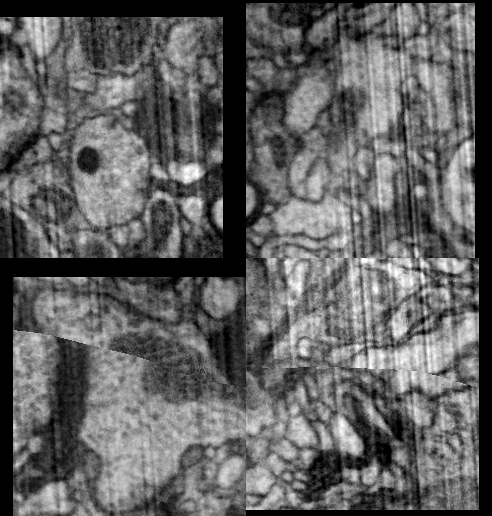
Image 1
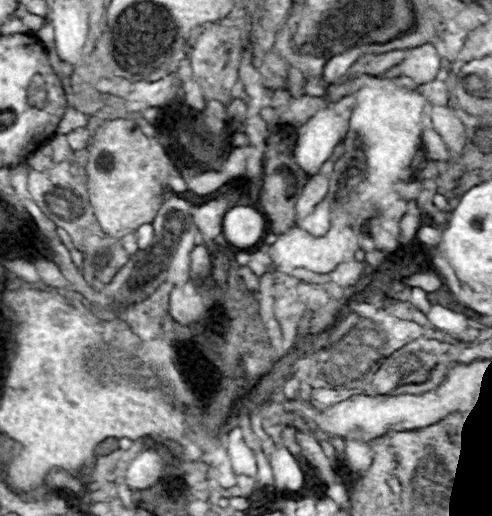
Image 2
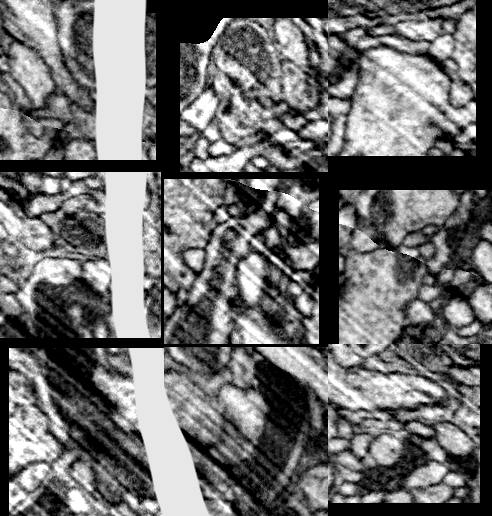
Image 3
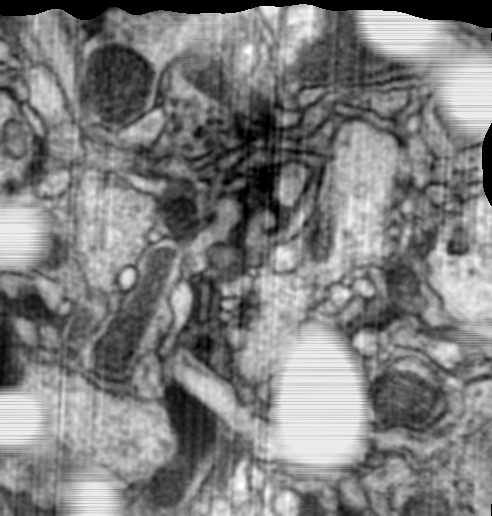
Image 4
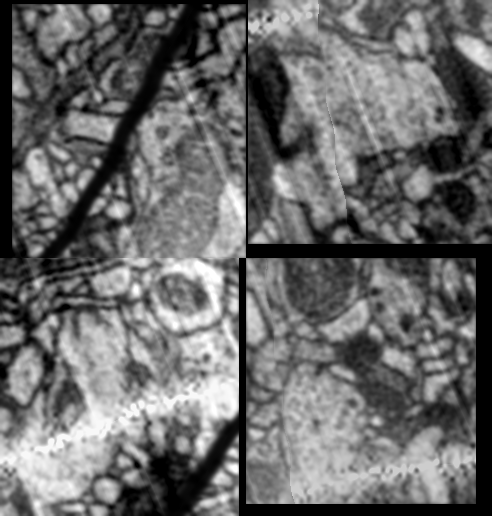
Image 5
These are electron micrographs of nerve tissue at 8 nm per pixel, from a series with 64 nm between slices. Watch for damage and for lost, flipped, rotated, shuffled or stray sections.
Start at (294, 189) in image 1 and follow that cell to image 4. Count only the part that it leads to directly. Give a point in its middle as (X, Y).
(301, 217)

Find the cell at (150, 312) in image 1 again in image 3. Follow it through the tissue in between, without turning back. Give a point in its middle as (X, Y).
(244, 370)

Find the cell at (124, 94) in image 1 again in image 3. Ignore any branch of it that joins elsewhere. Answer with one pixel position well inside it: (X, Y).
(203, 111)

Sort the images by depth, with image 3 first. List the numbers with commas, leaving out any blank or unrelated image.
3, 4, 5, 2, 1

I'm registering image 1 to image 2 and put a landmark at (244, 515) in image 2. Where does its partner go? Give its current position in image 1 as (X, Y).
(309, 487)

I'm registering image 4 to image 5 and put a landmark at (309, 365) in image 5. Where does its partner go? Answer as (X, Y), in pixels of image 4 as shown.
(100, 169)

